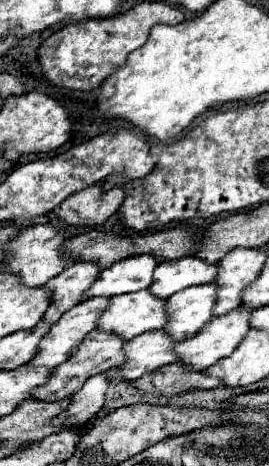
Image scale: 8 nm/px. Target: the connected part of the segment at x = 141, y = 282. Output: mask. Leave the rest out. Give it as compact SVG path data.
M138 254L124 258L110 268L100 272L100 278L92 288L84 294L84 298L92 296L118 296L148 288L152 284L152 272L158 266L156 256L152 254Z

